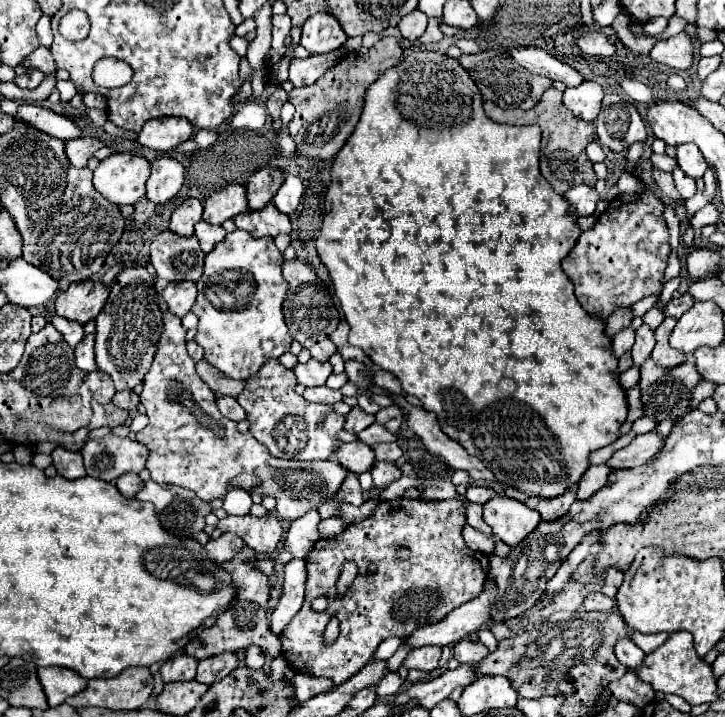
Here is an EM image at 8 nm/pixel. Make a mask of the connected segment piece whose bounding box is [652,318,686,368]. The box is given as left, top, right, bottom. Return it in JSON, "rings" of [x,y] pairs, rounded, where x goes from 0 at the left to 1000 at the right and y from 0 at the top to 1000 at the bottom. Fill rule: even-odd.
{"rings":[[[919,444],[913,455],[905,457],[905,483],[899,488],[899,502],[913,513],[932,513],[935,508],[946,505],[946,494],[924,485],[921,480],[921,469],[930,460],[932,449],[935,449],[932,444]]]}

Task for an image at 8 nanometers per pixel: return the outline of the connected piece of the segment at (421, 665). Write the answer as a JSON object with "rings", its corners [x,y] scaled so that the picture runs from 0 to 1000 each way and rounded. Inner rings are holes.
{"rings":[[[607,901],[574,904],[560,915],[557,929],[560,932],[577,932],[577,934],[585,934],[585,937],[596,937],[596,934],[601,934],[601,929],[607,923],[607,912],[610,912]]]}

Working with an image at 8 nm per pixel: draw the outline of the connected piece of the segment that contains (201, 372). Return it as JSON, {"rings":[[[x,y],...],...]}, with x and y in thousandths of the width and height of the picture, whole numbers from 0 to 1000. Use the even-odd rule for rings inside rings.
{"rings":[[[276,502],[270,508],[270,519],[295,544],[298,552],[320,552],[320,555],[326,555],[337,541],[337,530],[323,530],[323,527],[306,524],[306,519],[295,516],[295,510],[287,508],[284,502]]]}

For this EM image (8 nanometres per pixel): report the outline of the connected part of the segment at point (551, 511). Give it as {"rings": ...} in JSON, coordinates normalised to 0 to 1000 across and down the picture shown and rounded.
{"rings":[[[786,678],[781,689],[770,692],[770,695],[761,695],[761,697],[745,697],[745,703],[739,706],[739,711],[745,714],[745,722],[748,725],[770,725],[775,722],[778,717],[783,717],[789,700],[794,697],[794,681],[797,678]]]}

